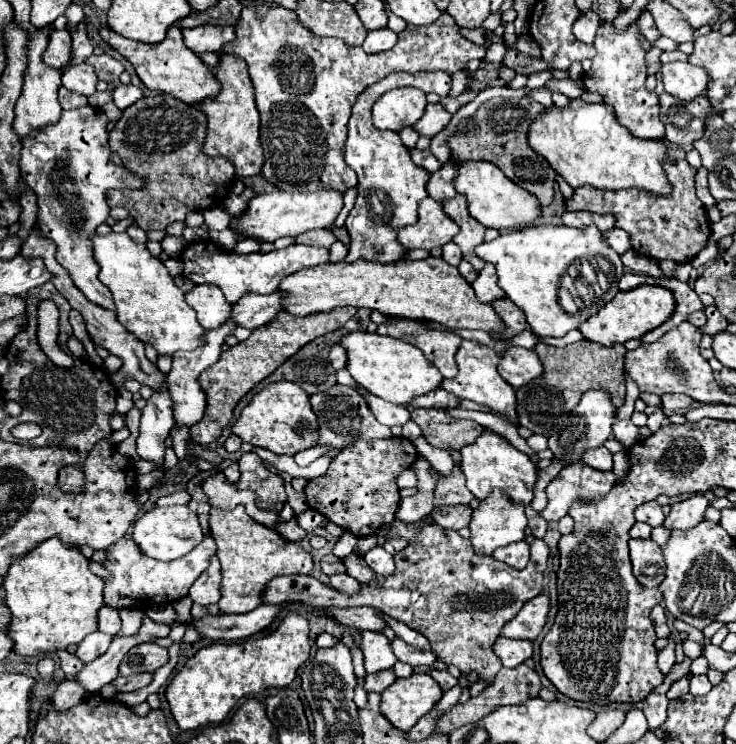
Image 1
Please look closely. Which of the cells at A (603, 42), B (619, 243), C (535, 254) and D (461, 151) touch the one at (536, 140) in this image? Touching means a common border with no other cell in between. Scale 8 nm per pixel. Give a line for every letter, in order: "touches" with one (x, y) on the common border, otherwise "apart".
A: touches (626, 127)
B: apart
C: apart
D: touches (533, 149)

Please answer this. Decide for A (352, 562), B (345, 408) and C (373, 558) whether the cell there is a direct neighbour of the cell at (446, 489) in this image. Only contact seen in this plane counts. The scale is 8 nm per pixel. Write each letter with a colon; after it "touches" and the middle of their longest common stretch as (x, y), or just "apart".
A: apart
B: apart
C: apart

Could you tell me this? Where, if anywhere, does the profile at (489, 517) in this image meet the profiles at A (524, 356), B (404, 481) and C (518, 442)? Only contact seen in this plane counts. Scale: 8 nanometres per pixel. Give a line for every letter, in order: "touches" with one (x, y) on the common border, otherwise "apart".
A: apart
B: apart
C: apart

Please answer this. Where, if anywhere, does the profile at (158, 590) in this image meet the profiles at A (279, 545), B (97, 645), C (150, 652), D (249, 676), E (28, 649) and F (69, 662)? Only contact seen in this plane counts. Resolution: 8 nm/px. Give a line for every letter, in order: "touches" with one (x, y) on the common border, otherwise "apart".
A: touches (215, 543)
B: apart
C: apart
D: apart
E: touches (102, 592)
F: apart

